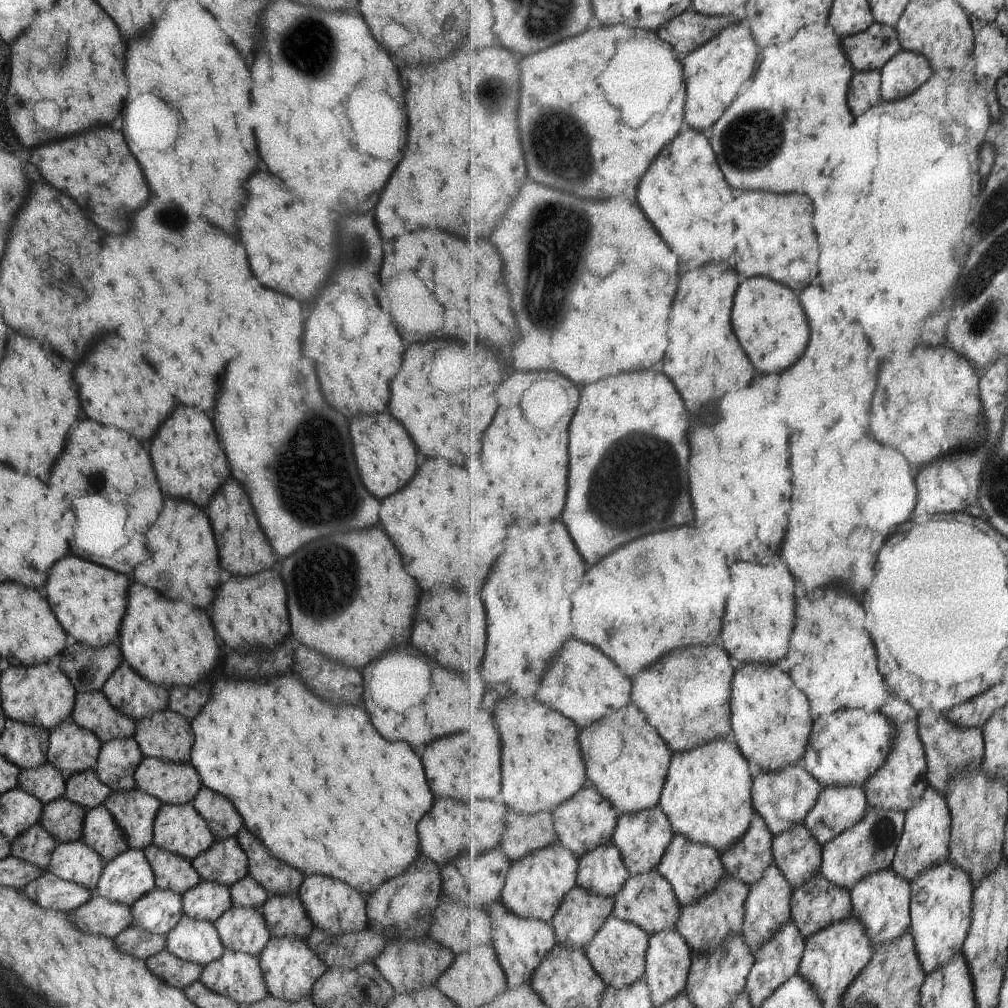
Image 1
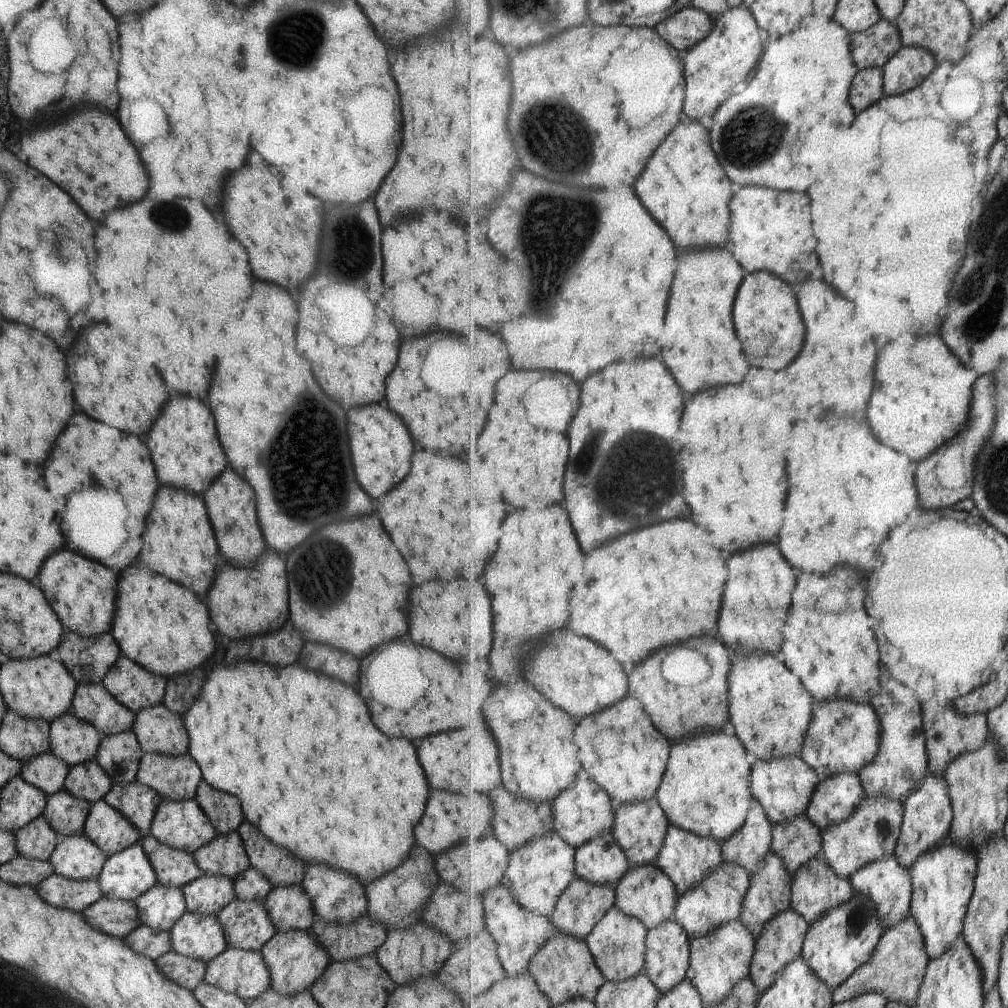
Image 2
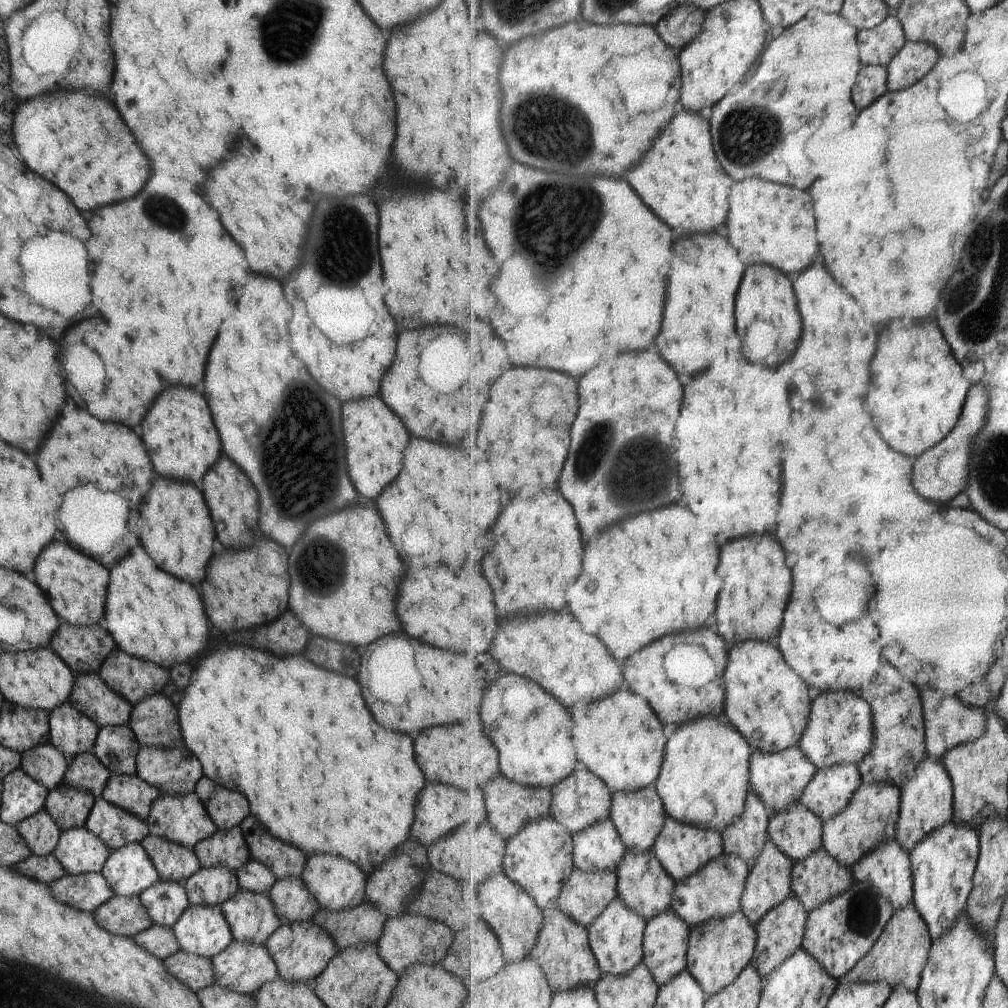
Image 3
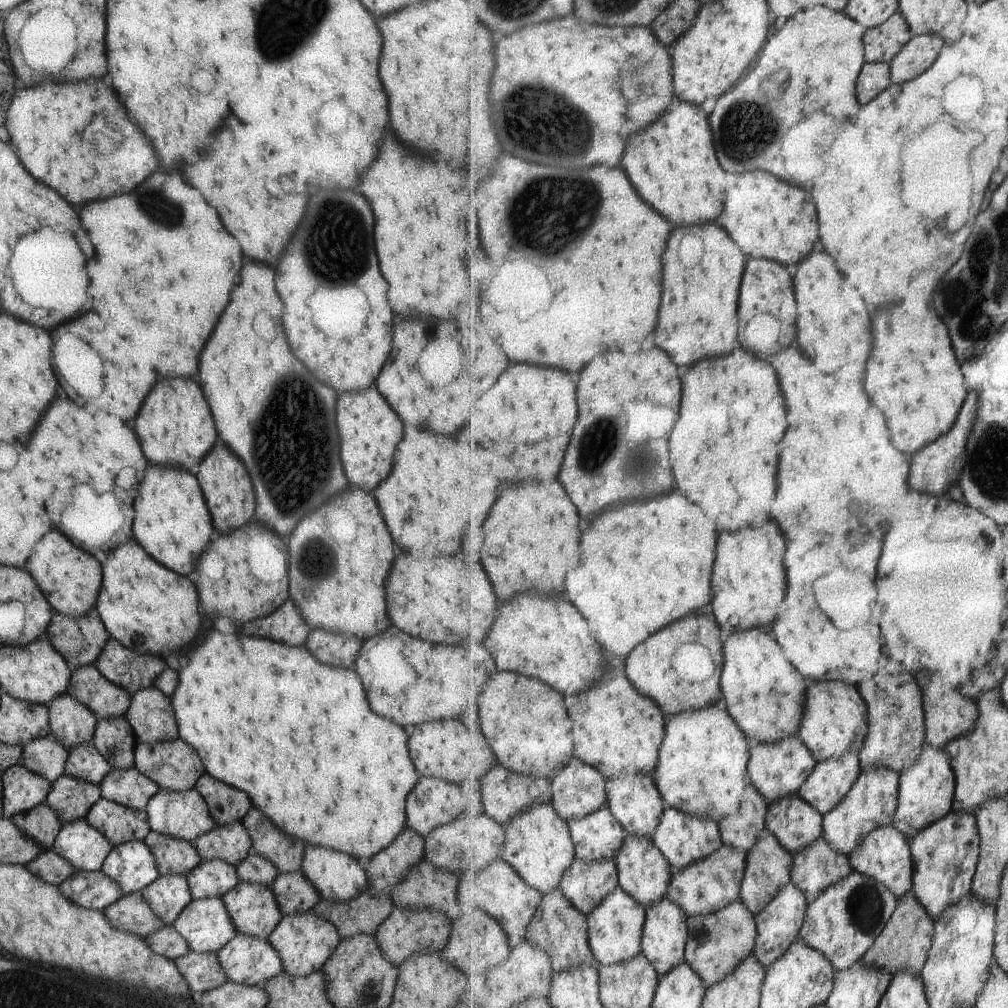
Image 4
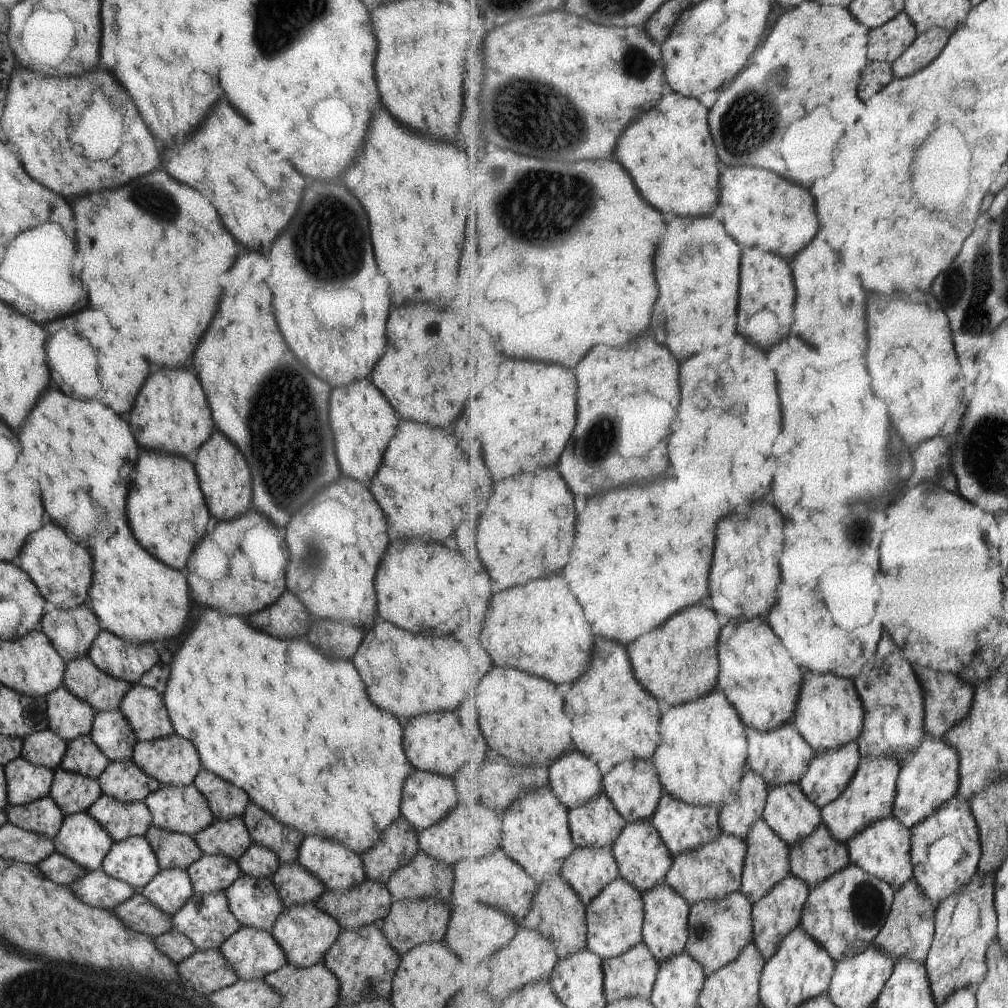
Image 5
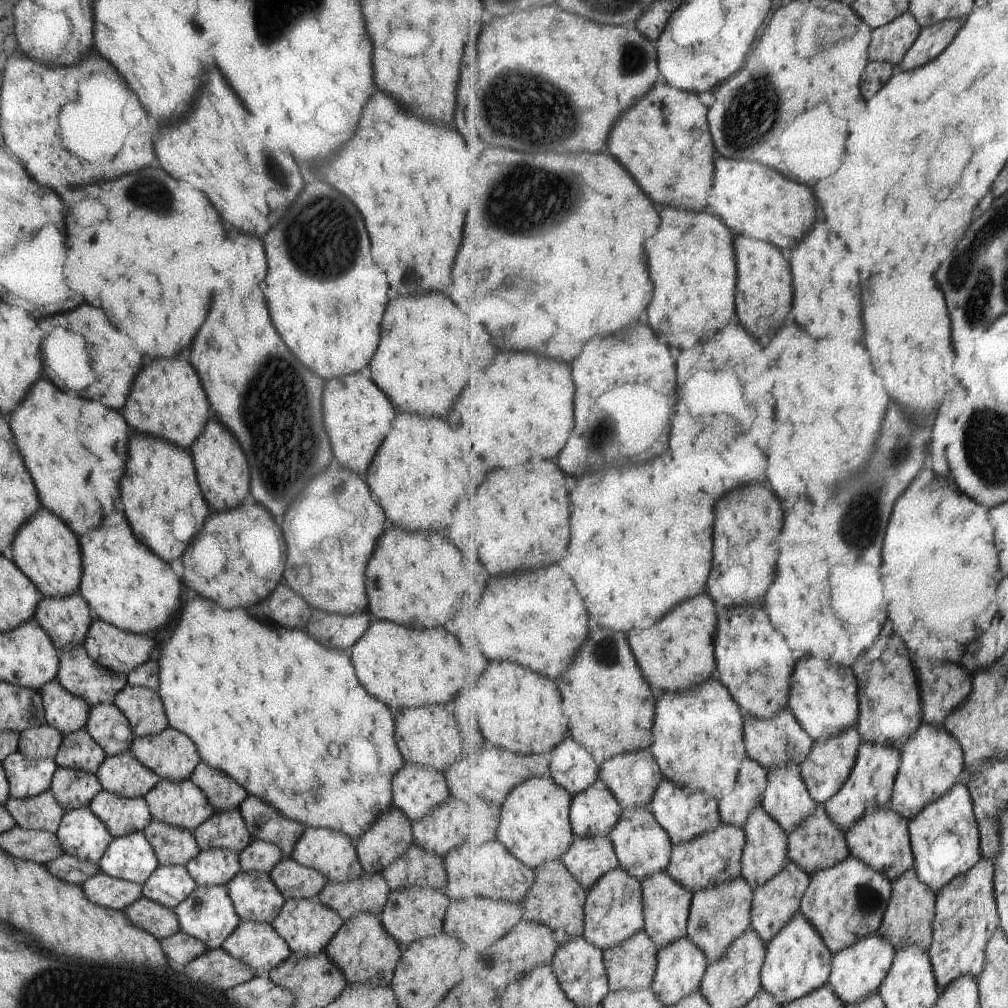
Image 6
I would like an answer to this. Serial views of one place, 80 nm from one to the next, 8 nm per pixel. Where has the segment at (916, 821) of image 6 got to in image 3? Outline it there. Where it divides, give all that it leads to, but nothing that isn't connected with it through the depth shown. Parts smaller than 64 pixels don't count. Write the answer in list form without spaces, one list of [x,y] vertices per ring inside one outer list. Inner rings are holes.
[[[947,822],[945,826],[933,830],[928,838],[917,842],[910,856],[915,906],[921,917],[929,924],[933,942],[937,942],[956,926],[957,918],[967,910],[980,861],[980,832],[973,826]]]

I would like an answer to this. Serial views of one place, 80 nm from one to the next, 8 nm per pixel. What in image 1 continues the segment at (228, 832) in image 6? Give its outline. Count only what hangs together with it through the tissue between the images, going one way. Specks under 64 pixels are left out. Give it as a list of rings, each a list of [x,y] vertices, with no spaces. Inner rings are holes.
[[[235,836],[214,841],[211,846],[191,860],[199,879],[229,888],[248,874],[246,854]]]

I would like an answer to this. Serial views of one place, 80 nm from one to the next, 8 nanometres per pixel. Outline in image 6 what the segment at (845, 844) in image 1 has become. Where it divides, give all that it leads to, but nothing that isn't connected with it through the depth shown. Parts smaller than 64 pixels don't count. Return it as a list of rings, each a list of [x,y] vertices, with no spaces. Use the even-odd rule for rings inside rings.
[[[862,742],[856,765],[852,770],[852,776],[848,778],[844,788],[824,804],[827,814],[832,818],[832,822],[836,823],[847,834],[848,830],[866,815],[890,807],[901,763],[901,751],[889,747],[887,744],[881,746],[875,743]]]

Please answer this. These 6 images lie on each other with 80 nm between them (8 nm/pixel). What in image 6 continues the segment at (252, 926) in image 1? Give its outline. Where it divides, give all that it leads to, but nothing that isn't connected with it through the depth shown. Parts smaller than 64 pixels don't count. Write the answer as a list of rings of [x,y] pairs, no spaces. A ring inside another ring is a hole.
[[[240,870],[224,887],[241,921],[270,924],[285,901],[266,872]]]

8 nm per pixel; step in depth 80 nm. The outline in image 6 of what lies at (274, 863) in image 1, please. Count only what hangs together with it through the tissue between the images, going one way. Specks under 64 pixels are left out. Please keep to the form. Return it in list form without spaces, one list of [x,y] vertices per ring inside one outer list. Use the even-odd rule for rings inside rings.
[[[247,795],[238,806],[250,837],[277,846],[283,857],[289,857],[294,844],[305,828],[281,818],[275,810],[269,810],[265,802],[253,795]]]

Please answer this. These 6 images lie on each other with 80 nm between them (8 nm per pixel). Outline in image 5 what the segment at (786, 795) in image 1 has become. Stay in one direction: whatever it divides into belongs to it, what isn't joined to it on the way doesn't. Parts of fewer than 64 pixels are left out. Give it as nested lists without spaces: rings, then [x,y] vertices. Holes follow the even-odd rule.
[[[787,722],[775,730],[755,730],[751,726],[746,726],[745,730],[749,744],[748,767],[753,772],[759,772],[761,778],[765,778],[769,791],[781,784],[801,783],[801,778],[805,777],[805,774],[809,772],[809,766],[812,766],[813,758],[816,758],[816,751],[805,740],[794,722]]]

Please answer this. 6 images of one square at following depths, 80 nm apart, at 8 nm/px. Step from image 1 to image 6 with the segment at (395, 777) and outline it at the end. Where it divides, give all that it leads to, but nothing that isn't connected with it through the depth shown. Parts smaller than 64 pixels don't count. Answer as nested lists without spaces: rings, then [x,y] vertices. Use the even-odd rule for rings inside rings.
[[[195,596],[181,606],[181,614],[175,620],[177,630],[167,646],[167,666],[179,668],[165,668],[165,646],[159,656],[156,692],[168,726],[187,734],[200,760],[231,776],[248,795],[261,798],[290,821],[343,832],[355,846],[355,841],[379,814],[393,806],[389,782],[403,766],[403,758],[395,746],[394,718],[391,718],[387,706],[369,698],[357,682],[348,652],[323,646],[305,631],[261,624],[247,616],[243,608],[231,612],[221,608],[213,608],[211,612],[201,610],[199,622],[201,626],[197,634]],[[181,638],[185,640],[183,666]],[[329,746],[333,746],[335,756],[329,752]]]

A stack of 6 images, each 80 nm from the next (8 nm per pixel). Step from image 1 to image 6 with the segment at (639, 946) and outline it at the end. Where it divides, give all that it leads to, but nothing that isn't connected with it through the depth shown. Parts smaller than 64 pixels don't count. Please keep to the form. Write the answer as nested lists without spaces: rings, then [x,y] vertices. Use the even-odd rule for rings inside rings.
[[[621,868],[609,871],[588,892],[584,908],[584,938],[603,952],[616,949],[644,930],[642,882]]]

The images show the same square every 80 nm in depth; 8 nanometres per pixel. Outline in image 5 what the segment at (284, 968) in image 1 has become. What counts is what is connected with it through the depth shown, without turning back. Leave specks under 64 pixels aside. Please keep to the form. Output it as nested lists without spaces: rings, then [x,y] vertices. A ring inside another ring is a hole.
[[[313,901],[284,906],[284,910],[281,910],[275,920],[269,932],[283,948],[286,962],[291,962],[299,968],[308,968],[315,962],[322,961],[327,948],[337,939],[337,934],[341,930],[337,920],[317,908]]]

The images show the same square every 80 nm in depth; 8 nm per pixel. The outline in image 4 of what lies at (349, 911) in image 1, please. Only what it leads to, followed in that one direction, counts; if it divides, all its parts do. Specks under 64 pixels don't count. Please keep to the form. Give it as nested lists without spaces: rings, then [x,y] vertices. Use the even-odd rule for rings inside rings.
[[[304,846],[299,869],[319,890],[320,897],[328,900],[345,902],[367,888],[366,873],[359,862],[333,850]]]

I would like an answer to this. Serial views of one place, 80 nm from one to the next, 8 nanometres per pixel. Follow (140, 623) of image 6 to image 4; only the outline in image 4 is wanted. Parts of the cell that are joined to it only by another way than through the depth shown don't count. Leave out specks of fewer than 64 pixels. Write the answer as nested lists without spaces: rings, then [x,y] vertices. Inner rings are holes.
[[[133,538],[121,542],[105,556],[100,568],[101,581],[94,609],[112,640],[135,652],[159,654],[163,650],[177,650],[197,636],[201,618],[197,614],[197,594],[191,580],[153,562]]]

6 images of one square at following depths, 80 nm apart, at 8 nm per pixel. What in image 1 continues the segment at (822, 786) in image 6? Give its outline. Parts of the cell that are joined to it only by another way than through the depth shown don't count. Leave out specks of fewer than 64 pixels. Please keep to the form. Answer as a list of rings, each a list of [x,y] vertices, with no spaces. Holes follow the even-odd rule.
[[[857,784],[829,786],[821,790],[817,805],[813,806],[805,820],[805,826],[812,831],[813,838],[825,847],[827,842],[861,822],[869,807],[863,787]]]

